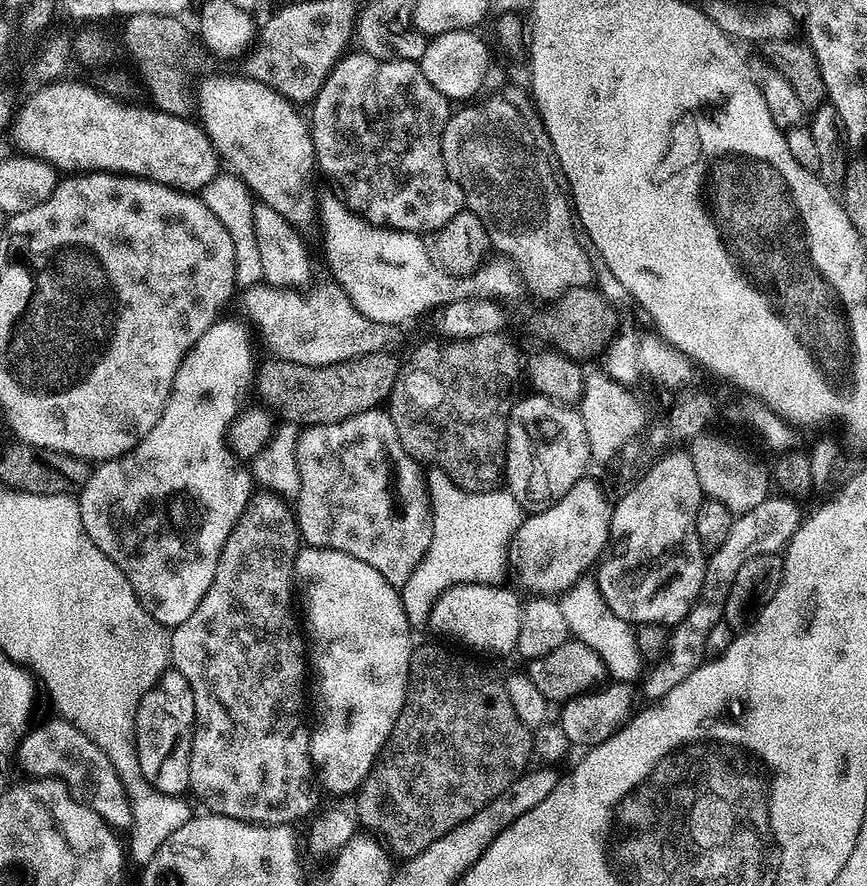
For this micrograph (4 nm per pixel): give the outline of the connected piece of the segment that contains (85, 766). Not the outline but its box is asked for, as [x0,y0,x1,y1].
[14,718,133,829]

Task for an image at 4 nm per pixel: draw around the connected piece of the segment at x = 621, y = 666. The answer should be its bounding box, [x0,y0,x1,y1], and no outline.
[566,578,642,682]

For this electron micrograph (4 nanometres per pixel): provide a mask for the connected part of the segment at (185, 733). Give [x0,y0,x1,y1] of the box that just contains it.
[136,670,196,797]

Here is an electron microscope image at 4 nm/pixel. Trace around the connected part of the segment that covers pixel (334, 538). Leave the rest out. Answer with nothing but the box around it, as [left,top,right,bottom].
[294,408,432,586]

